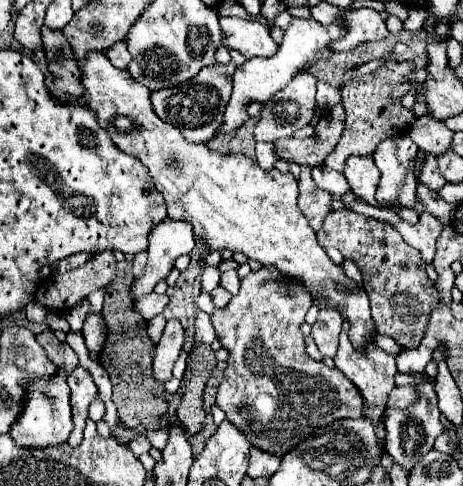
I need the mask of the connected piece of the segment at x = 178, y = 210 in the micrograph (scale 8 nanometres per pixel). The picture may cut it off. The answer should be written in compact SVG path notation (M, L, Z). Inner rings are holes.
M88 51L84 63L82 63L82 85L86 87L86 93L90 97L90 107L98 113L98 123L104 129L118 129L124 133L110 133L112 141L120 145L120 149L128 155L138 157L150 171L156 189L164 195L164 201L168 205L168 217L178 221L188 221L194 229L196 237L202 237L210 249L224 251L230 249L234 253L244 253L248 259L254 259L262 263L264 267L274 267L282 275L298 277L312 287L314 297L324 297L330 305L340 305L340 313L344 319L350 321L350 339L354 345L362 347L366 341L372 341L374 337L374 323L370 317L370 305L366 293L352 291L352 295L340 295L340 291L332 291L332 283L352 283L340 265L334 265L326 251L318 245L314 229L308 225L308 219L304 219L304 213L298 207L298 181L292 173L282 173L278 169L264 171L254 159L246 157L244 153L220 153L212 151L206 145L194 145L184 141L178 127L164 123L152 107L150 101L150 89L138 83L128 69L118 69L110 63L110 59L102 51Z

